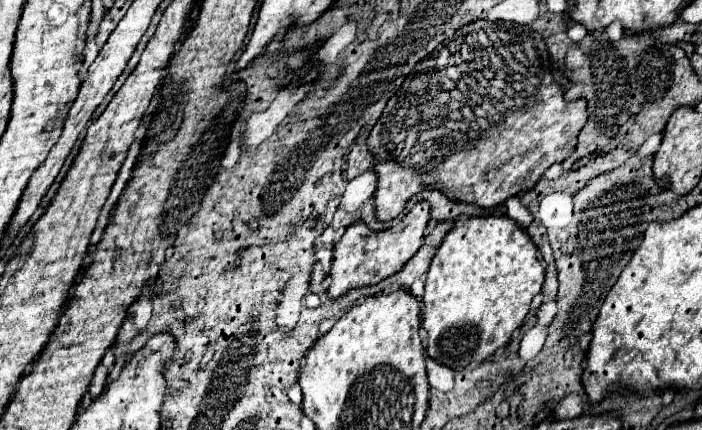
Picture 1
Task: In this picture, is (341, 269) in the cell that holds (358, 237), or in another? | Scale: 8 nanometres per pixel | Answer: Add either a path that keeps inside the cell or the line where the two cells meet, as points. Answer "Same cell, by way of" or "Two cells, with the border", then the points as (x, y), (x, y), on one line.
Same cell, by way of (358, 257)

